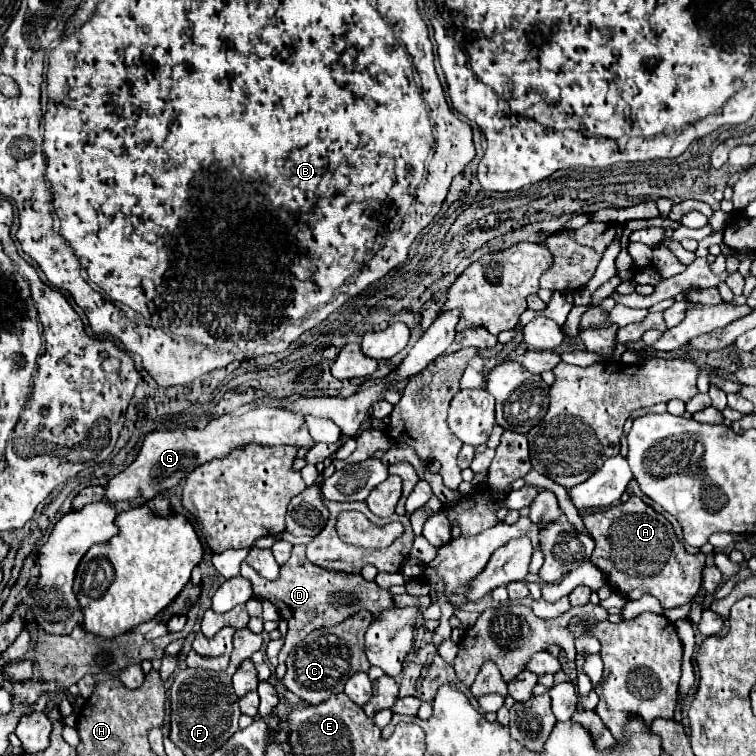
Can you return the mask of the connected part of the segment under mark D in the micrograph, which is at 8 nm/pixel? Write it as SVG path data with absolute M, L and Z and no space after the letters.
M294 546L292 556L286 564L280 568L280 578L274 582L262 578L252 566L242 562L240 574L252 582L254 594L260 594L264 600L272 602L280 616L288 622L288 636L284 640L284 646L278 654L278 664L286 660L290 650L304 640L314 628L322 626L334 626L344 622L350 616L356 616L360 610L368 610L374 618L380 618L384 610L396 608L392 594L388 590L378 588L378 584L364 580L360 574L348 574L348 572L336 572L336 570L324 570L312 562L306 560L304 546Z

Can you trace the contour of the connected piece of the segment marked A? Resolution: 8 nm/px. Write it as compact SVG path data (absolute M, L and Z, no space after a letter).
M630 496L624 504L614 504L600 512L582 512L580 516L584 528L596 540L596 550L590 558L592 564L604 574L610 588L626 600L652 594L660 600L662 608L676 608L688 604L700 590L700 570L706 556L702 552L686 552L670 522L638 496Z

